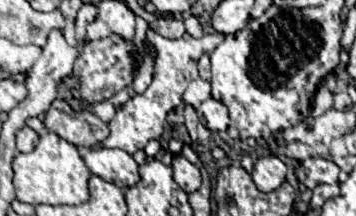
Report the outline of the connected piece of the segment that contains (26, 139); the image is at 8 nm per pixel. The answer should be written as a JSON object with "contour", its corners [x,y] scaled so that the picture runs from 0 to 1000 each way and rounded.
{"contour":[[[70,583],[65,602],[53,602],[48,620],[48,704],[87,704],[104,667],[104,611],[87,602],[81,583]]]}

